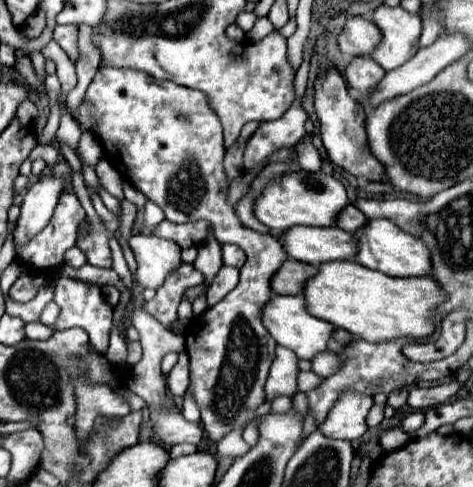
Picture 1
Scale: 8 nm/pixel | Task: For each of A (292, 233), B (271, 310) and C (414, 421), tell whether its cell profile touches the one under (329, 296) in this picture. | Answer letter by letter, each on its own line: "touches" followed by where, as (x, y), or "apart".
A: touches (334, 260)
B: touches (312, 314)
C: apart

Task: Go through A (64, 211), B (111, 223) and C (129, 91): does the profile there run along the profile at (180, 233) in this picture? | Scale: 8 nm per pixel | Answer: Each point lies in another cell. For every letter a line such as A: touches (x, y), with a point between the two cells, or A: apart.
A: apart
B: apart
C: touches (189, 221)

